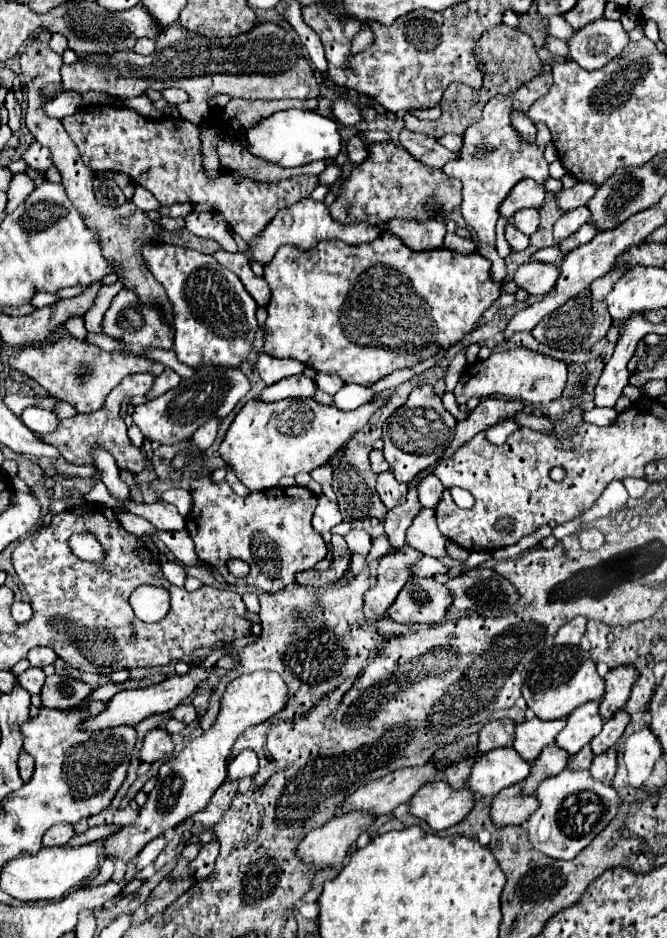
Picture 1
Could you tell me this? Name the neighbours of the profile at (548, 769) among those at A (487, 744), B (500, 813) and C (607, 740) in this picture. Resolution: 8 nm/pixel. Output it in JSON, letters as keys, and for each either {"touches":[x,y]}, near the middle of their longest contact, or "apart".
{"A":"apart","B":{"touches":[525,794]},"C":"apart"}

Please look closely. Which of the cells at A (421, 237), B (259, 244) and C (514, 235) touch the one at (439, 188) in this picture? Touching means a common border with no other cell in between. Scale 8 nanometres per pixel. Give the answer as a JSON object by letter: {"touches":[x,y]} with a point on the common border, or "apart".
{"A":{"touches":[407,219]},"B":{"touches":[352,223]},"C":"apart"}

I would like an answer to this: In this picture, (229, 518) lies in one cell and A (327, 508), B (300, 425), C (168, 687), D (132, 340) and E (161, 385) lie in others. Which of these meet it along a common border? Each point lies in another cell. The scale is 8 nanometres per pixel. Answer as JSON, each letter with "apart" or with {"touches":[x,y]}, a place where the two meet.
{"A":{"touches":[312,518]},"B":{"touches":[264,489]},"C":"apart","D":"apart","E":"apart"}

